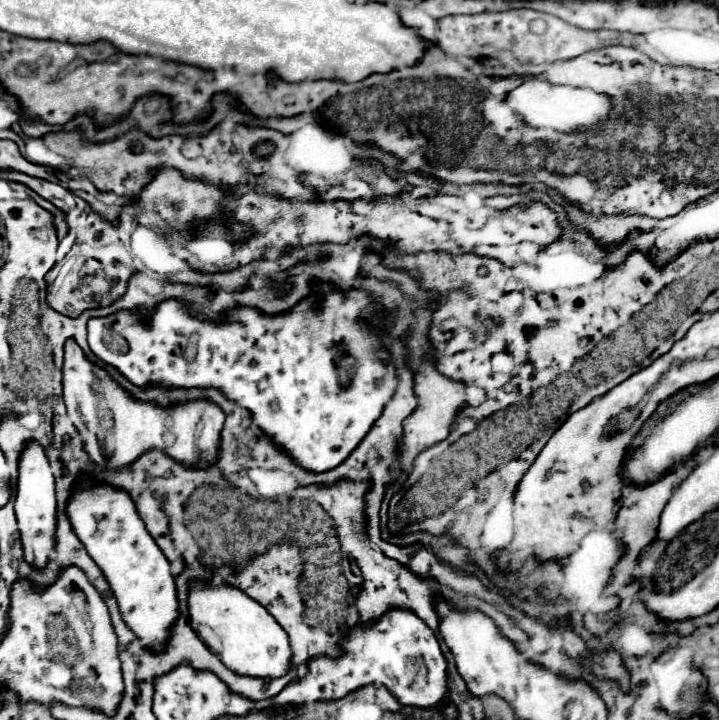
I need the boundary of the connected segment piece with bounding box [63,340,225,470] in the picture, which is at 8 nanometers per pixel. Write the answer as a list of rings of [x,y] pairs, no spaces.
[[[73,340],[65,344],[63,396],[67,414],[79,430],[89,460],[105,470],[121,470],[151,450],[161,450],[187,468],[209,468],[217,464],[225,422],[225,414],[217,404],[199,400],[183,406],[159,408],[135,400],[105,370],[91,364]]]

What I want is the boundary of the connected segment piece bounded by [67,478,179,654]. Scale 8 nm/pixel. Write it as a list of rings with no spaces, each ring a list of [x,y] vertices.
[[[81,478],[81,484],[69,498],[67,516],[89,556],[109,582],[125,624],[133,630],[143,648],[153,654],[163,654],[179,618],[175,578],[165,554],[145,530],[131,496],[113,486],[103,490],[101,486],[93,486],[87,478]]]

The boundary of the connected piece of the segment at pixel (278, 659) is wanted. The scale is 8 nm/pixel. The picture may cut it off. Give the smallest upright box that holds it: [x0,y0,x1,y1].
[189,582,293,678]

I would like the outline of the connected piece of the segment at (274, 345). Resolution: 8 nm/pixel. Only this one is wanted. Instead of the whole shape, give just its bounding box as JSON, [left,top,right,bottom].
[87,282,397,472]

